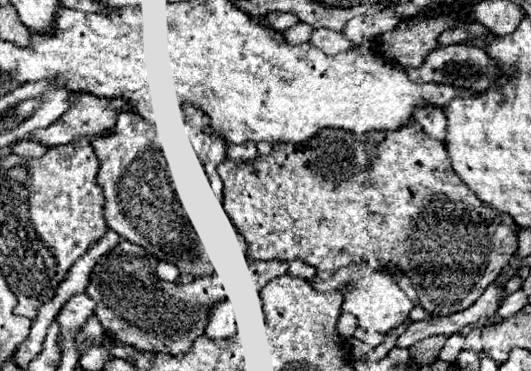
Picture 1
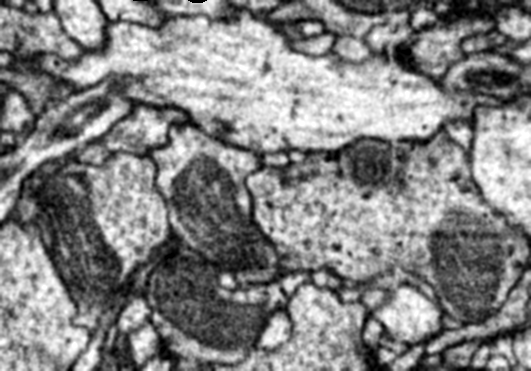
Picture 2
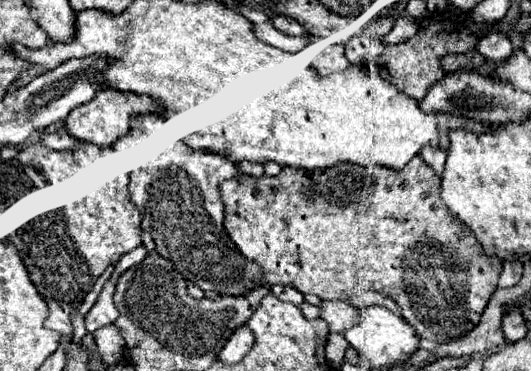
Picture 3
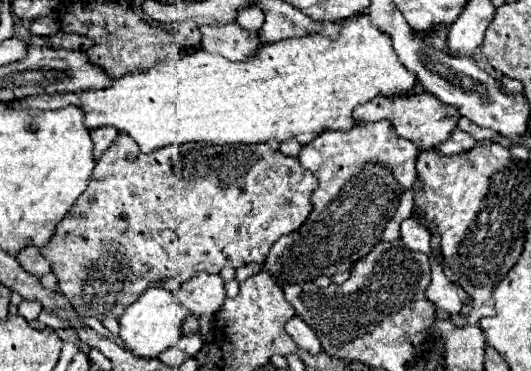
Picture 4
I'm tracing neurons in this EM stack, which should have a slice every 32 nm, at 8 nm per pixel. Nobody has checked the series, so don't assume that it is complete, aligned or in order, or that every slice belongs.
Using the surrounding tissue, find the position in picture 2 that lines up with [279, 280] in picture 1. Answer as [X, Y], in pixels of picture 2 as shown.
[307, 290]

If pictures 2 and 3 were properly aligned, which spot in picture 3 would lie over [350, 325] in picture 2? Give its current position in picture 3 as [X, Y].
[315, 341]

